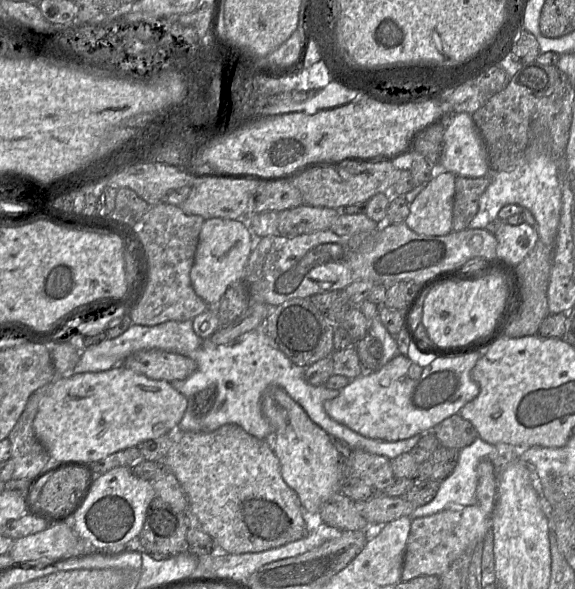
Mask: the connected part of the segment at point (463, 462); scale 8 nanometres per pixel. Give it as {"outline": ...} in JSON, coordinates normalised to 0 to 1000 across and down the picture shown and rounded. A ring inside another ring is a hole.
{"outline":[[[835,740],[824,750],[807,759],[798,766],[795,789],[786,803],[763,820],[763,830],[758,842],[746,854],[722,862],[713,873],[715,881],[741,878],[770,866],[784,862],[802,862],[824,857],[828,854],[828,830],[831,822],[830,793],[835,783],[849,779],[864,796],[864,823],[866,823],[866,798],[870,796],[870,772],[861,756],[842,749]]]}

